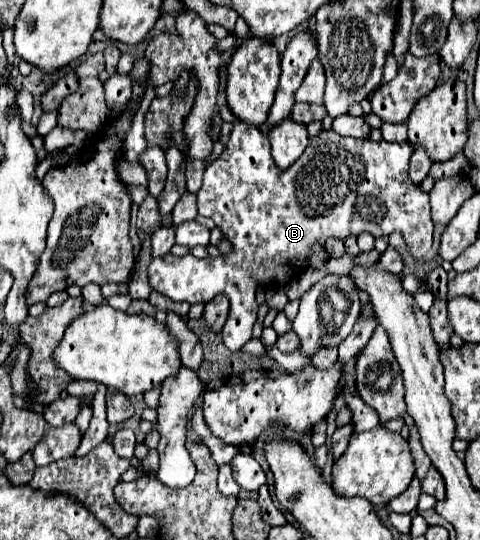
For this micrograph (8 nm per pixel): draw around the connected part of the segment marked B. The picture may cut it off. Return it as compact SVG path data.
M236 121L222 155L206 167L204 181L198 191L198 215L210 217L220 227L222 235L230 241L232 251L228 255L204 259L194 255L174 257L170 253L164 257L154 257L148 267L148 283L154 291L168 295L174 301L188 301L190 305L204 305L216 295L226 295L230 301L230 313L222 329L222 339L230 351L238 351L248 339L252 339L258 313L256 291L268 285L288 285L298 275L298 271L306 267L316 245L324 247L328 239L346 241L348 235L370 233L370 223L380 223L376 233L390 235L392 231L400 231L408 251L416 259L422 259L428 253L432 247L430 205L428 195L408 179L410 157L412 147L408 141L388 143L384 139L354 139L342 137L332 129L322 129L318 135L310 137L308 147L294 165L280 169L272 161L268 135L254 125Z

